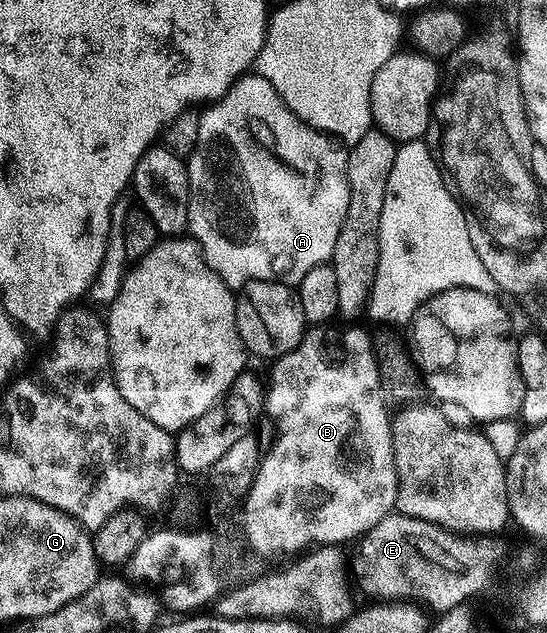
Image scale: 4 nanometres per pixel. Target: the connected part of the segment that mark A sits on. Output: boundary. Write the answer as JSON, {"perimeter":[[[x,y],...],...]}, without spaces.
{"perimeter":[[[248,73],[240,77],[220,99],[214,100],[210,105],[204,106],[200,114],[200,132],[197,143],[186,160],[187,172],[191,189],[187,200],[189,201],[189,228],[190,238],[199,242],[203,250],[205,261],[217,277],[225,281],[225,285],[232,289],[244,287],[251,279],[278,279],[288,285],[298,285],[301,277],[309,273],[309,269],[322,267],[328,262],[337,245],[337,233],[341,233],[341,225],[345,221],[345,213],[349,209],[349,181],[347,180],[347,153],[348,148],[340,145],[332,136],[324,135],[322,131],[311,127],[301,121],[285,105],[285,101],[258,73]]]}

